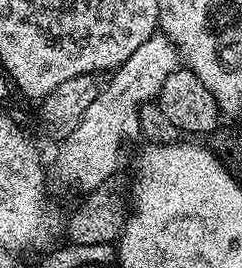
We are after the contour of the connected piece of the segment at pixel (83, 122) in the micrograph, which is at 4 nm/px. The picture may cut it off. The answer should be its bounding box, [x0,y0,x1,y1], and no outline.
[52,35,179,195]

